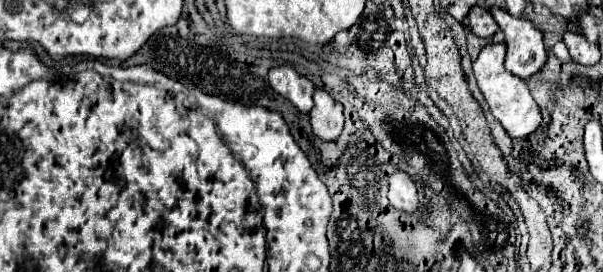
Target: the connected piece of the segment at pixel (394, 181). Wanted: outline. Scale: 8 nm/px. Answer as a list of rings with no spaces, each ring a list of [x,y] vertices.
[[[395,171],[389,177],[389,201],[399,211],[413,213],[417,209],[417,205],[419,205],[417,187],[405,171]]]

